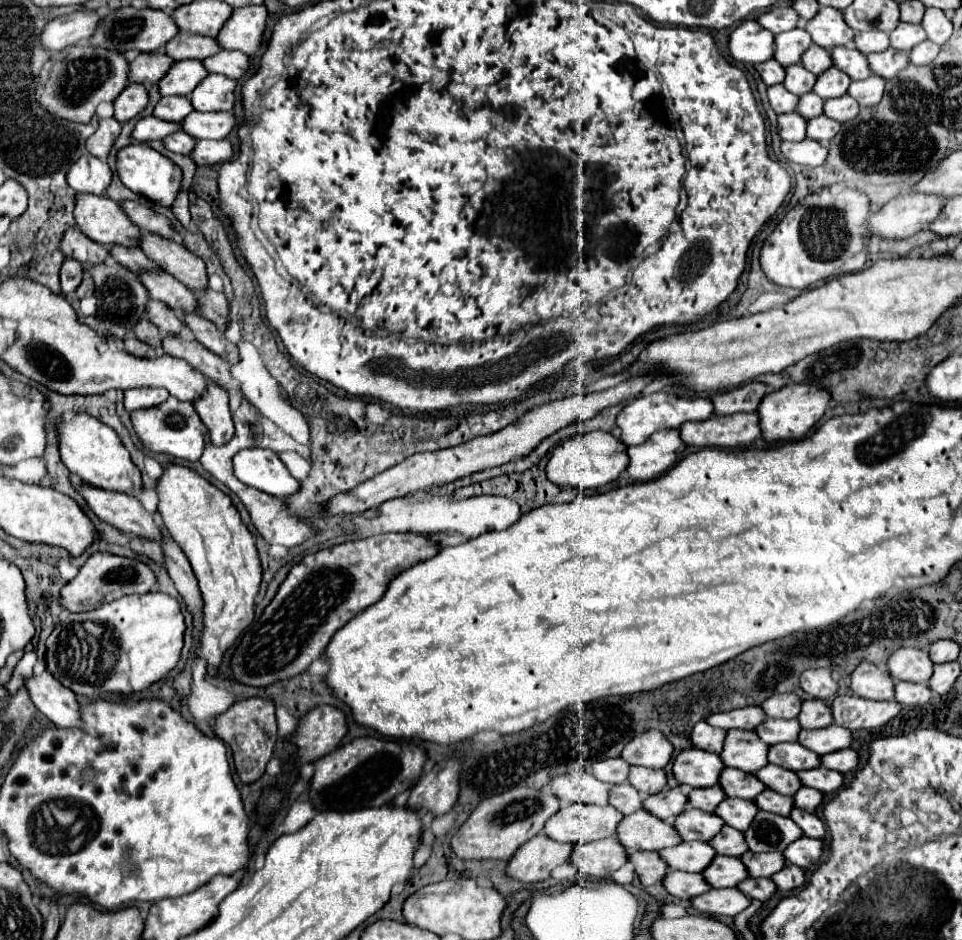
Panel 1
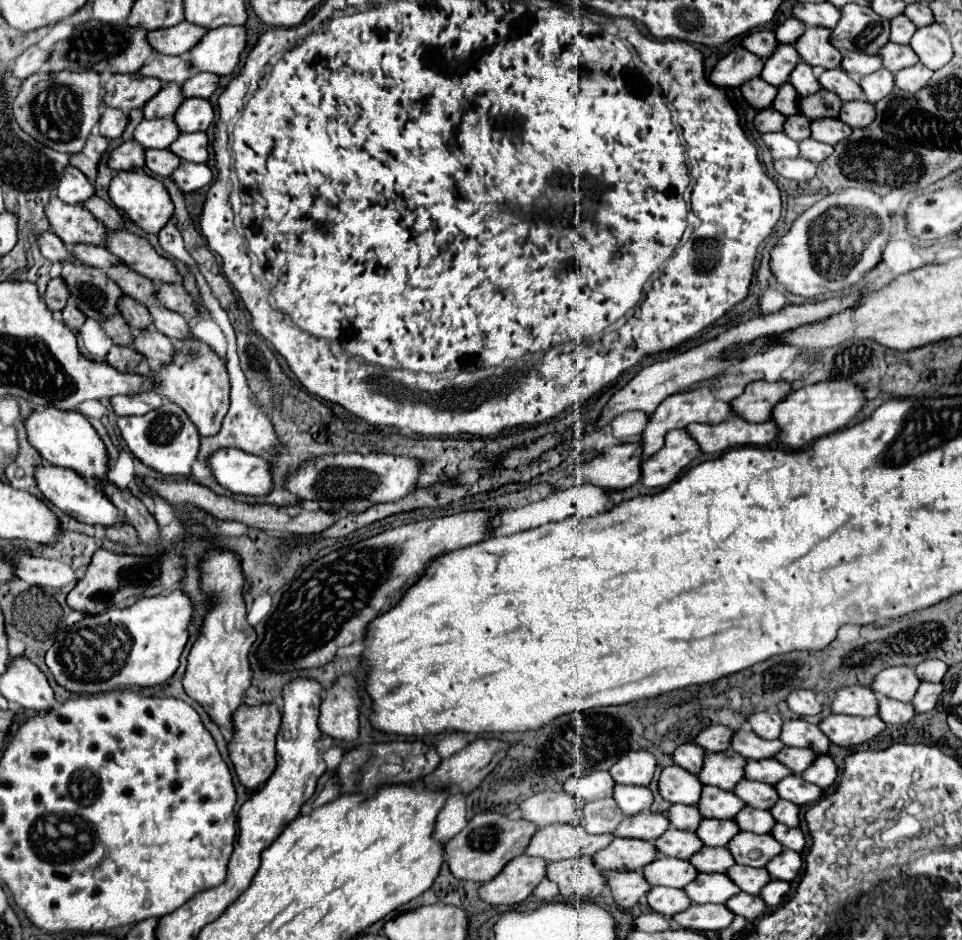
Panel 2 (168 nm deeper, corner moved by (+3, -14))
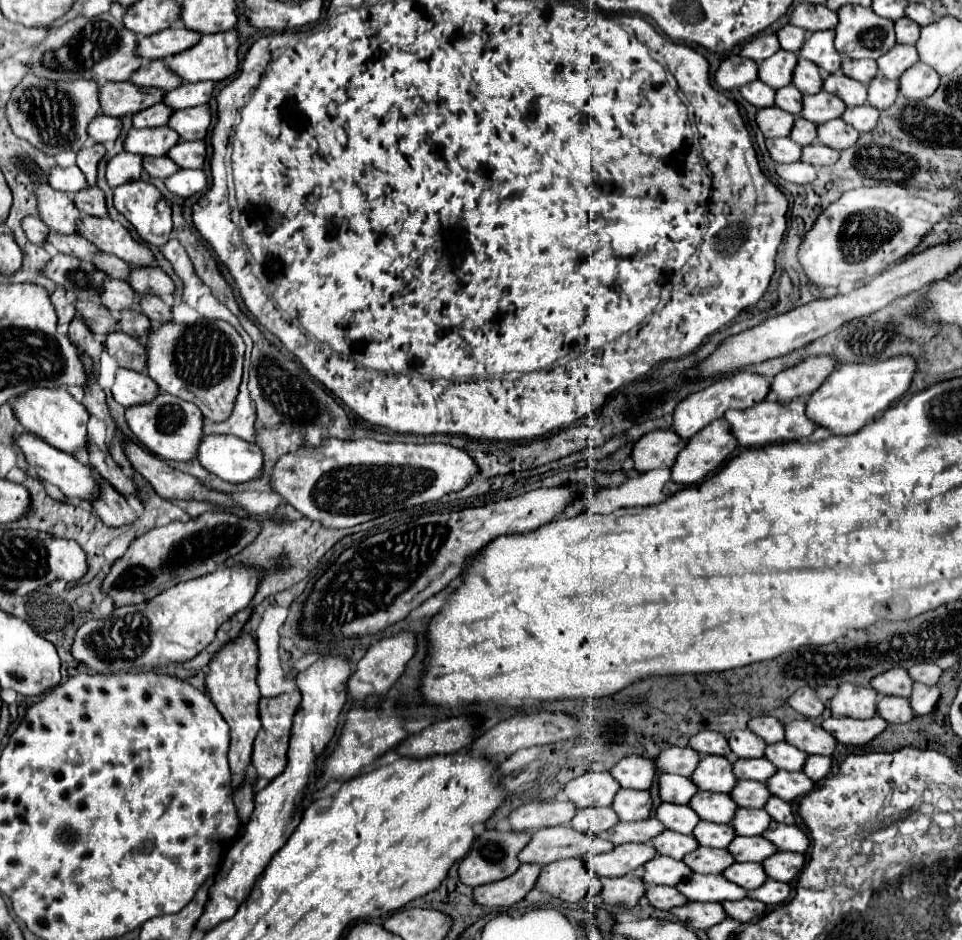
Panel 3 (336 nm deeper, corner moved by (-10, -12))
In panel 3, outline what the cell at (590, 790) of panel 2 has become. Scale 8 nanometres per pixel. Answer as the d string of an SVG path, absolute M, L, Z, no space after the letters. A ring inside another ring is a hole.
M587 771L585 775L571 779L565 785L565 793L569 801L573 801L577 807L605 807L611 805L615 793L621 789L613 777L609 777L609 771L595 773Z

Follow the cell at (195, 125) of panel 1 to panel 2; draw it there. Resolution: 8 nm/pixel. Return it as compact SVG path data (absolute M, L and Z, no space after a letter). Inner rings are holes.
M206 133L180 135L168 149L172 149L172 153L178 155L182 161L206 163L206 159L208 159L208 137L206 137Z

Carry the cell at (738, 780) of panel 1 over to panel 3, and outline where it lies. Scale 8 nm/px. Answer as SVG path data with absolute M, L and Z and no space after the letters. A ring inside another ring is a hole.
M701 791L691 799L689 805L703 821L713 823L731 823L737 811L737 803L731 801L729 793Z

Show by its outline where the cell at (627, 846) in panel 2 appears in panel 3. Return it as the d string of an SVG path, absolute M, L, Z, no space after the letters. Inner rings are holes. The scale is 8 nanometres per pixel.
M625 843L625 845L617 845L609 853L599 853L599 855L587 857L585 861L587 861L589 871L595 873L597 877L621 877L621 875L627 875L627 873L635 871L637 867L645 865L655 855L657 855L657 851L653 851L653 845Z

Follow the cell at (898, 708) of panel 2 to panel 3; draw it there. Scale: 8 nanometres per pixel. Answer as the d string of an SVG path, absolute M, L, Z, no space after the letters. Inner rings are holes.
M883 697L877 701L877 713L889 723L907 723L915 717L909 701L905 697Z

